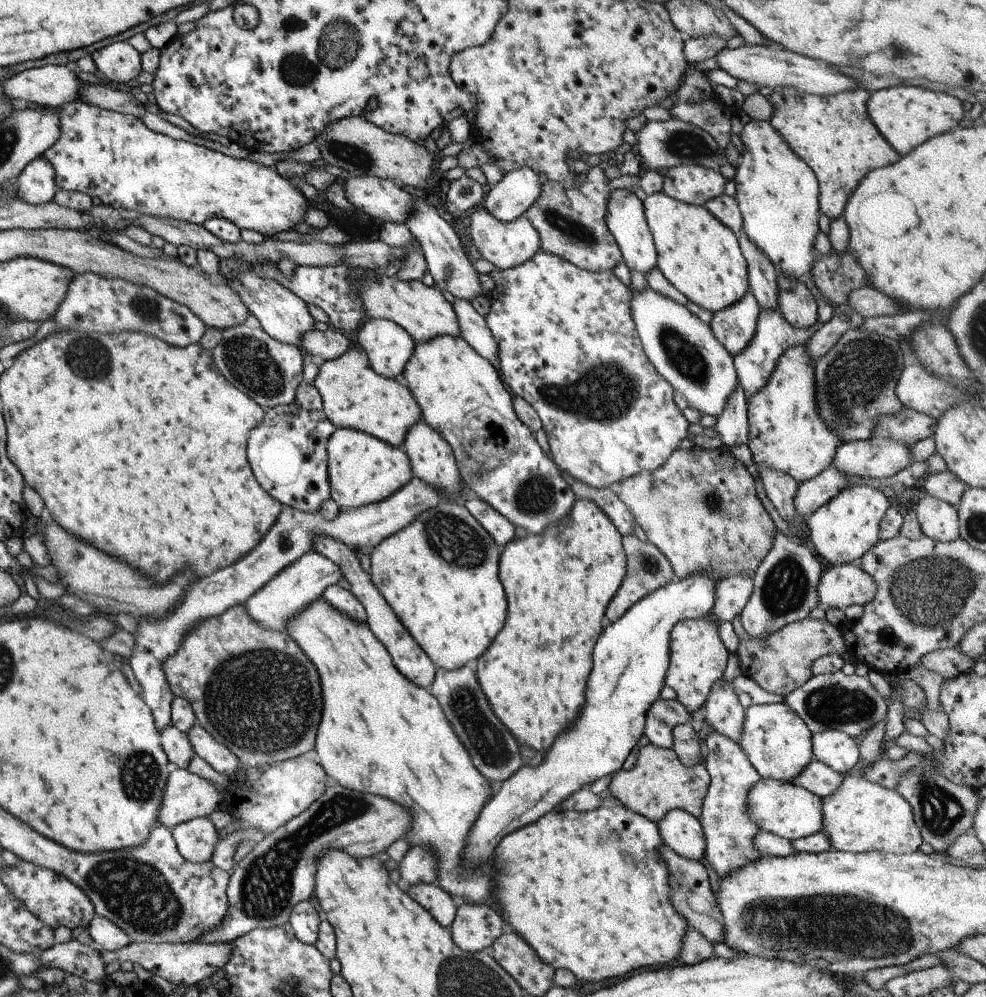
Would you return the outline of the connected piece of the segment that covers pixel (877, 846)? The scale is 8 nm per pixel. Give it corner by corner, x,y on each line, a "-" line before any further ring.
845,774
839,786
821,799
820,809
821,831
835,851
883,851
908,855
917,851
922,842
909,803
896,790
869,782
861,774

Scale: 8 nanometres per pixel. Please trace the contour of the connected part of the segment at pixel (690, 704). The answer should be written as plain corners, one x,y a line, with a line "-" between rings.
682,619
675,623
670,632
669,664
665,671
664,684
673,692
679,704
690,714
702,708
711,685
719,680
727,664
728,651
723,647
716,629
719,624
701,619

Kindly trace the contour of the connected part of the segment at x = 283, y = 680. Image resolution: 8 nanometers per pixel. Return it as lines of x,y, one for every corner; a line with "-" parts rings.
235,605
227,608
225,612
217,616
201,619
186,632
186,635
183,635
176,651
169,658
166,658
160,666
170,691
174,696
186,698
186,701
191,705
196,716
195,723
204,728
219,744
223,744
225,748
228,748
243,766
263,769
268,765
278,764
287,759
294,759
304,752
314,749
314,740
319,724
319,712
321,712
321,696
319,696
317,672
315,672
313,664
303,656
303,652
299,652
297,644
291,640
289,635
263,628
247,614
243,605

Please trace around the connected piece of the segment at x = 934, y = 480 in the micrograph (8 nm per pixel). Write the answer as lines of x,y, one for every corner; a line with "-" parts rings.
945,469
944,471
929,473
922,488
925,489
927,495
955,507
967,486
962,480
959,480
958,476

